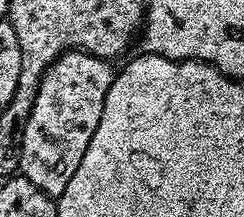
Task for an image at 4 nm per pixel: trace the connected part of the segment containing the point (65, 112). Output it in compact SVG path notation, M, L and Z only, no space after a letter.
M67 51L57 58L41 78L35 93L35 103L27 117L21 142L20 174L39 185L43 193L59 197L67 189L67 181L75 177L95 129L99 129L99 117L103 117L103 105L113 84L114 68L106 60L89 55L86 51Z

